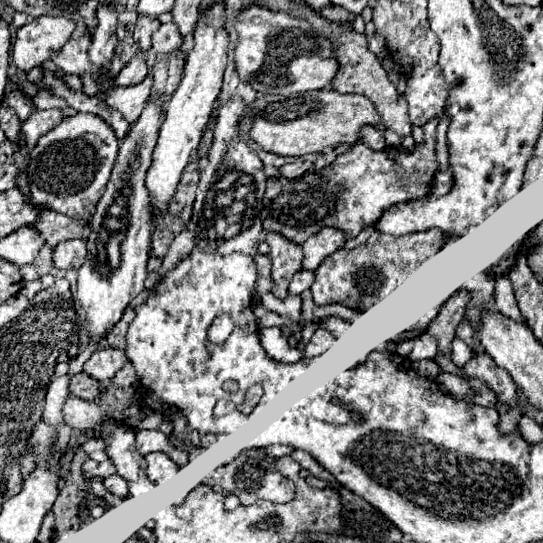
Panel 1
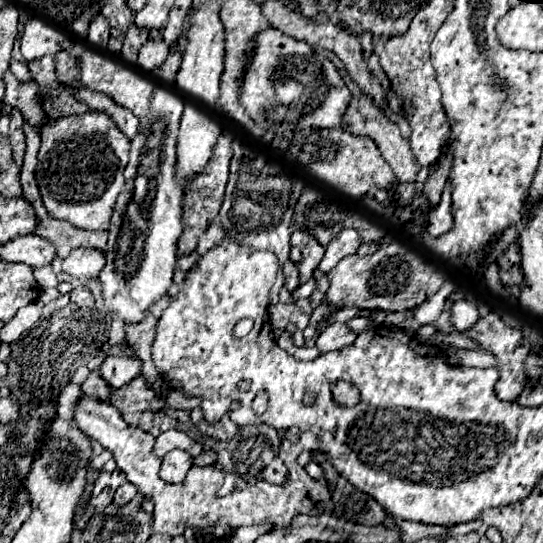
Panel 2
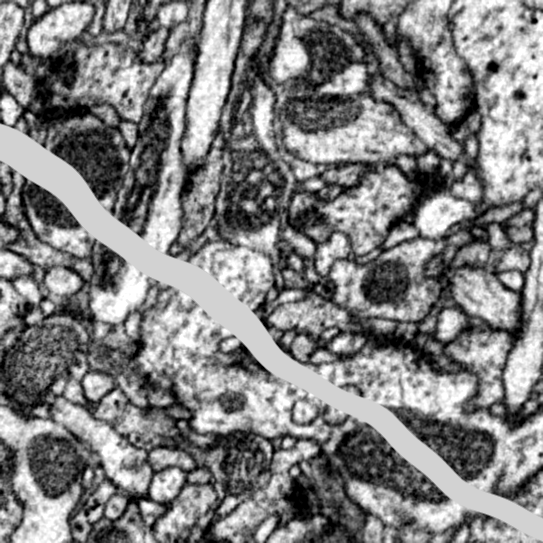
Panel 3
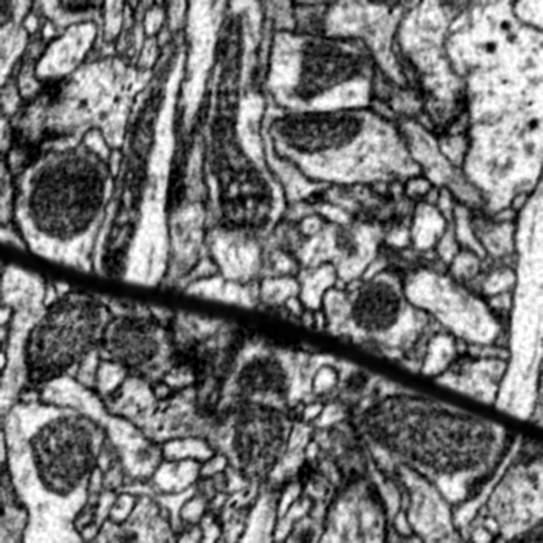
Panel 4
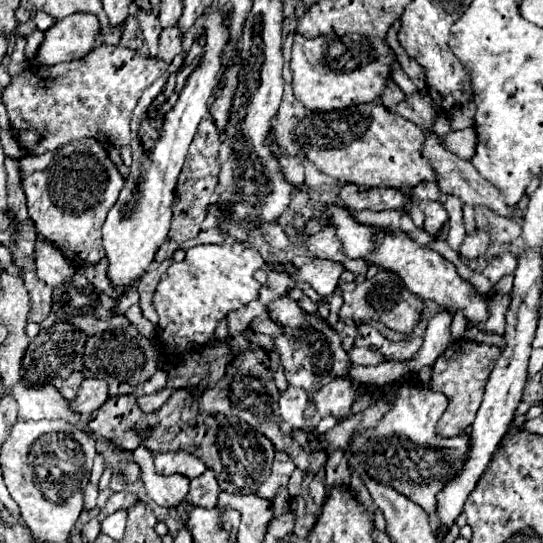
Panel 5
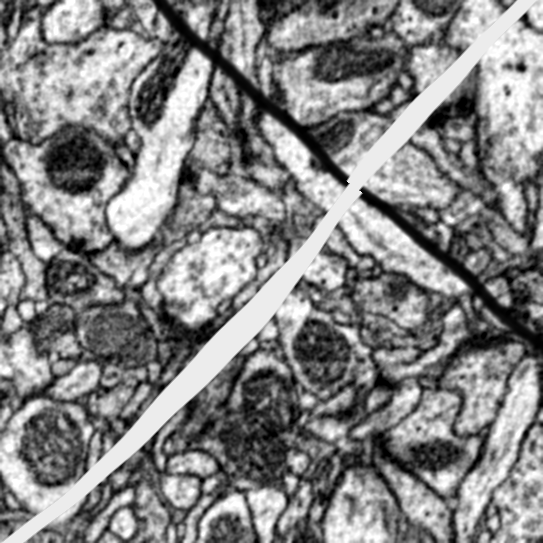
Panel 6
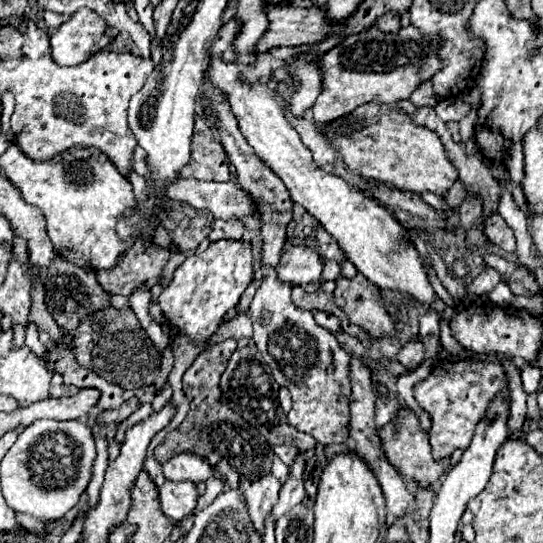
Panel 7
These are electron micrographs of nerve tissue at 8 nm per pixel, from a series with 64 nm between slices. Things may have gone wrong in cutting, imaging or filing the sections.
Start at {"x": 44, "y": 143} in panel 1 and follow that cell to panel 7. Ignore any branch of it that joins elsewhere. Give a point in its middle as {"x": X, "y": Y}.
{"x": 81, "y": 192}

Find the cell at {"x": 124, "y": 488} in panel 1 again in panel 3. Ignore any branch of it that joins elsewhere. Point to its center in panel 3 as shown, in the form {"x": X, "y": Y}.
{"x": 118, "y": 505}

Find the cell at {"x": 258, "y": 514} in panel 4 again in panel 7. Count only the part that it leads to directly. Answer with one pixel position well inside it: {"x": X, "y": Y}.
{"x": 264, "y": 494}

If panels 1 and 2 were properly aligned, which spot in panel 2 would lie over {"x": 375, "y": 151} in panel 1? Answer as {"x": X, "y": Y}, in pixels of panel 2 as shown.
{"x": 377, "y": 197}

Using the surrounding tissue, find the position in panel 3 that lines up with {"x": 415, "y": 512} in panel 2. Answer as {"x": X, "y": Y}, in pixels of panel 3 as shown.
{"x": 402, "y": 523}

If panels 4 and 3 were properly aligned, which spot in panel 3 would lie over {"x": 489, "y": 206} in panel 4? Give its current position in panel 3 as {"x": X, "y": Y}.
{"x": 506, "y": 193}

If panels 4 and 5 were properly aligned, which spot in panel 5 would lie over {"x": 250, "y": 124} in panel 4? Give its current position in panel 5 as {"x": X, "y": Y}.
{"x": 265, "y": 120}

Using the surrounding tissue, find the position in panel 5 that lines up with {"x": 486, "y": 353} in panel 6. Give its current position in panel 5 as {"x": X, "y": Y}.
{"x": 466, "y": 360}

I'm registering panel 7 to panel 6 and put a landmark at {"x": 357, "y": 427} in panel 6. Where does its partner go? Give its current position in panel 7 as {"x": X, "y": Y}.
{"x": 338, "y": 425}

